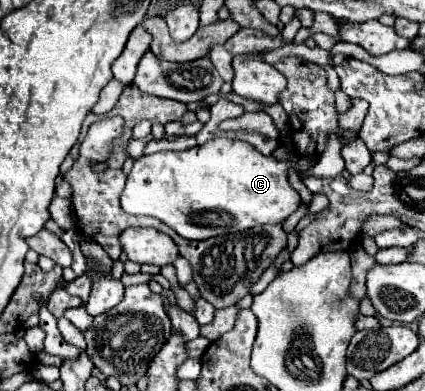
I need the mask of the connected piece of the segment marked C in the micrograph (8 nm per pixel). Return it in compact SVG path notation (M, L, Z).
M220 137L186 151L160 151L136 159L128 175L126 189L120 197L120 205L128 215L148 215L164 221L184 239L202 241L214 235L238 233L254 225L280 223L296 211L296 207L300 205L300 195L288 183L288 167L288 161L264 157L252 145Z

